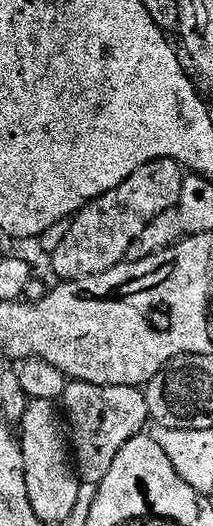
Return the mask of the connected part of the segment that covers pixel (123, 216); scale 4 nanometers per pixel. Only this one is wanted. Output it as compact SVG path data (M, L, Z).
M169 158L154 160L138 168L138 172L118 184L118 188L89 202L71 219L72 227L65 232L64 239L57 244L52 254L52 270L57 274L57 279L94 276L125 261L134 240L146 232L146 224L150 224L154 216L162 216L162 212L173 209L179 203L185 179L186 174L180 163Z

